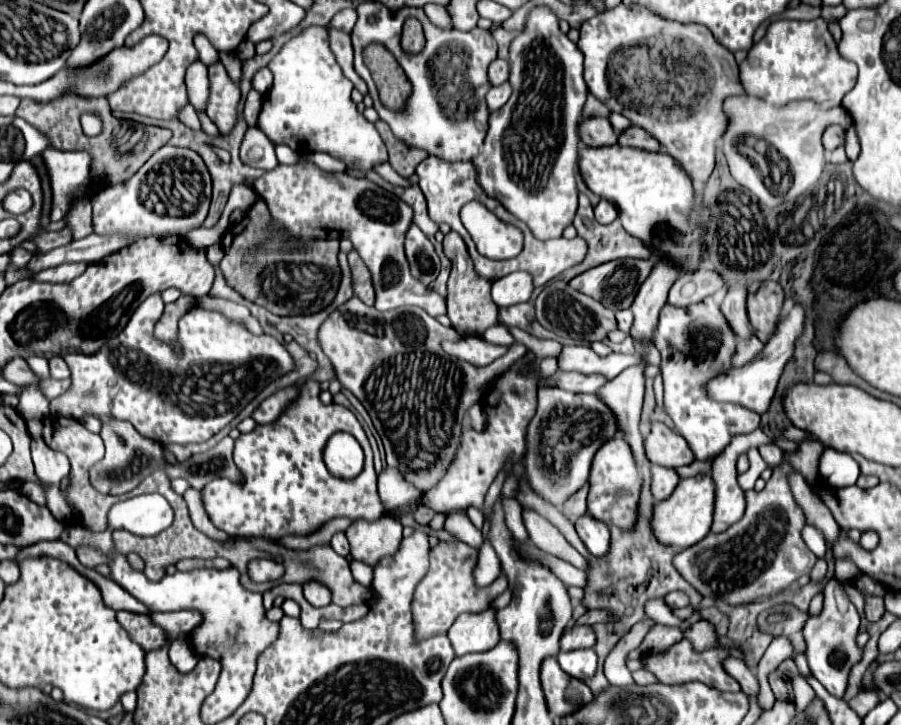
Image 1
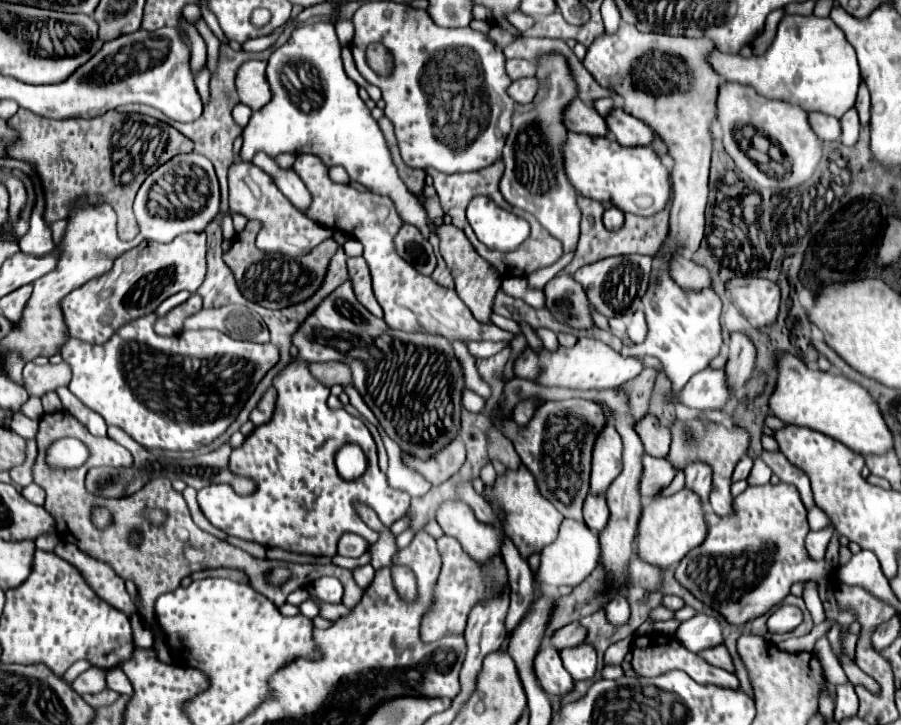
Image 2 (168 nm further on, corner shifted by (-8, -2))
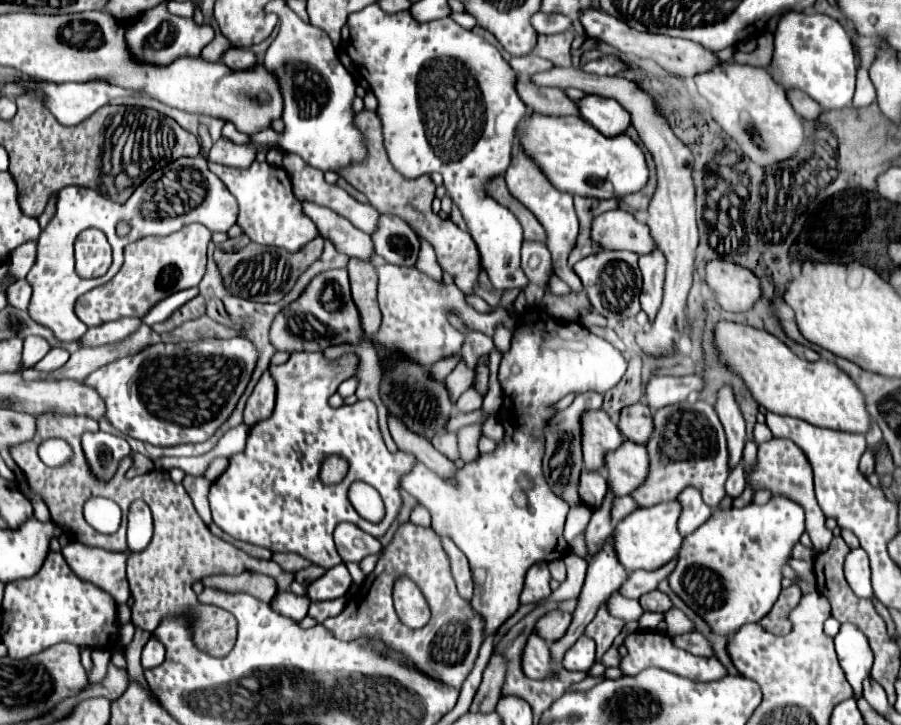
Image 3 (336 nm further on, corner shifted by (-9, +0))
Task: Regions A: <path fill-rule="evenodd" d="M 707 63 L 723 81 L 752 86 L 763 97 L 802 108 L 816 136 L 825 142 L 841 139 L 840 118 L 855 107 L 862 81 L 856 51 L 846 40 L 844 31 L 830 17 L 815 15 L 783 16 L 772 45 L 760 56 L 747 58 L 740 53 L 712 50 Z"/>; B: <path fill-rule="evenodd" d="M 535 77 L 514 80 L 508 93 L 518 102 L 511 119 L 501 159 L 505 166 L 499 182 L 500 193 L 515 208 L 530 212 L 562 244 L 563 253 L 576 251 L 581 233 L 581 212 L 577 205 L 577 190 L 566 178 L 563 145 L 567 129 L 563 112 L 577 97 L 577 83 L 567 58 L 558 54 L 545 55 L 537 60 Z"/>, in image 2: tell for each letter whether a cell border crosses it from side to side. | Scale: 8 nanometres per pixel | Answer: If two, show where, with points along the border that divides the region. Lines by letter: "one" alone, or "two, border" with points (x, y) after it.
A: two, border (807, 113), (815, 110), (833, 115), (839, 119)
B: two, border (535, 76), (538, 81), (537, 91), (530, 101), (519, 105)

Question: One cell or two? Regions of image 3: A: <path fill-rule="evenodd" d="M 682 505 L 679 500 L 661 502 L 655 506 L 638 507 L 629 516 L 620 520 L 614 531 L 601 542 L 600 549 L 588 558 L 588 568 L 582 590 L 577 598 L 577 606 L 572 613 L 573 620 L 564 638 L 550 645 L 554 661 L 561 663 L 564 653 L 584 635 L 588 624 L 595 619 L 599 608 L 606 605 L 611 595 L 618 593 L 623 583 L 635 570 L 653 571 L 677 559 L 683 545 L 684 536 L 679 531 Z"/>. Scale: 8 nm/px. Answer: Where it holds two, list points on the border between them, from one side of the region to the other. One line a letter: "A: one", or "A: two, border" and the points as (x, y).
A: two, border (613, 532), (614, 550), (617, 553), (618, 560), (630, 572)

